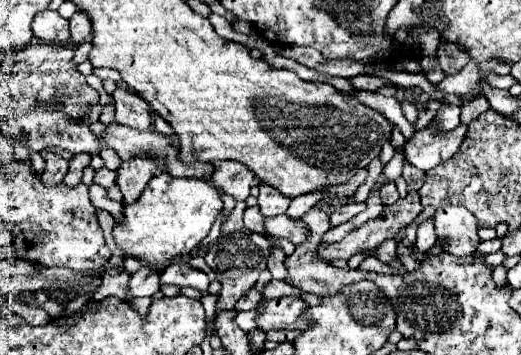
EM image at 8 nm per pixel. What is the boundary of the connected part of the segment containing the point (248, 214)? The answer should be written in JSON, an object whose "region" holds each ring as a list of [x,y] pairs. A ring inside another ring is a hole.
{"region":[[[248,207],[244,212],[243,221],[244,227],[246,227],[248,231],[252,231],[252,233],[262,233],[262,235],[268,237],[266,225],[264,225],[264,216],[258,211],[258,207]]]}

